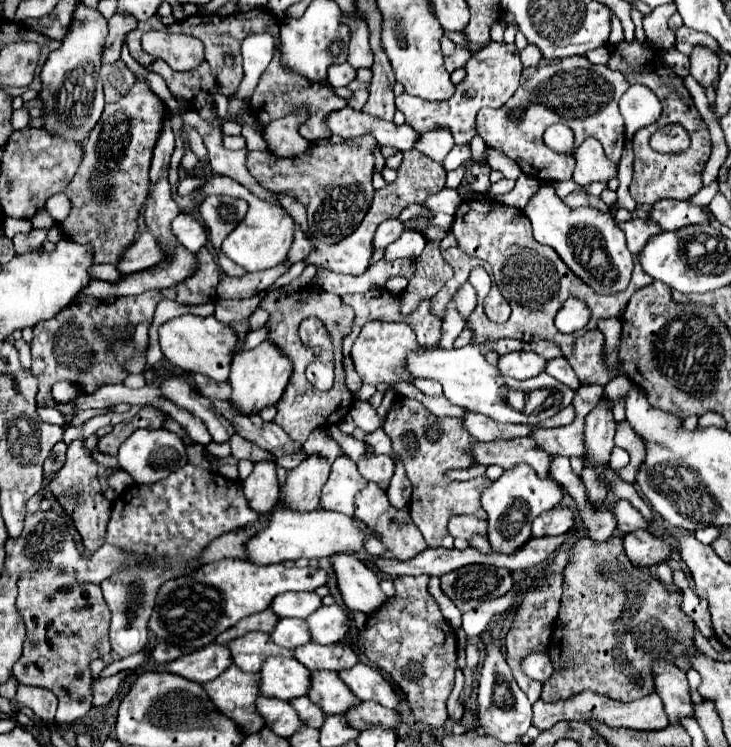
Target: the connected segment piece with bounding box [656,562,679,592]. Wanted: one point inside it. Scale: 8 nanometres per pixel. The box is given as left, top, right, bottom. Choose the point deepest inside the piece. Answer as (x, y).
(663, 572)

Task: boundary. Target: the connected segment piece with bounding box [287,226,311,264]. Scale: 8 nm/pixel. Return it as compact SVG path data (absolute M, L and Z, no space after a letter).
M297 226L297 232L295 232L295 240L293 240L293 246L291 246L291 250L289 250L289 256L287 256L287 260L291 262L291 264L295 264L295 262L299 262L299 260L303 260L311 250L311 246L309 246L311 242L307 240L307 236L305 234L301 234L301 230L299 230L299 226Z

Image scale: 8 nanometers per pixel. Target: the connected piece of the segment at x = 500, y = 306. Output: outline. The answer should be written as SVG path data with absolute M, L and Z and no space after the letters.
M492 282L492 287L485 298L485 314L491 322L505 322L507 318L507 310L505 310L505 298L501 296L499 288L495 282Z

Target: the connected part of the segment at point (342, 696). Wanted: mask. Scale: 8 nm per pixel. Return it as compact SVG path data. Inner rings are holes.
M313 672L311 690L307 694L317 706L325 710L325 714L345 714L353 702L359 698L341 682L337 672Z

